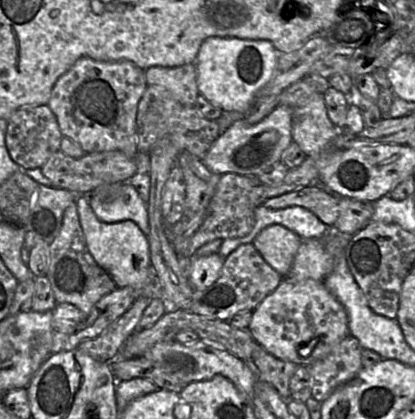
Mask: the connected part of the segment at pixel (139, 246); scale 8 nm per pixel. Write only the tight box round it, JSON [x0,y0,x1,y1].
[76,196,164,299]

